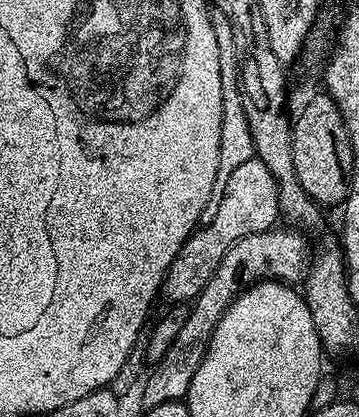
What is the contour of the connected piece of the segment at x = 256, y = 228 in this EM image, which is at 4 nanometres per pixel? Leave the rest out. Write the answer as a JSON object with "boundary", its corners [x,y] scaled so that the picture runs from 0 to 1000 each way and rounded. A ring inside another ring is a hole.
{"boundary":[[[710,374],[685,384],[685,393],[663,393],[663,403],[641,412],[641,432],[630,432],[610,475],[599,487],[602,506],[599,494],[588,506],[591,525],[585,513],[577,530],[535,554],[474,633],[446,686],[446,705],[460,715],[460,727],[532,727],[557,707],[563,691],[585,681],[585,662],[596,662],[618,633],[618,614],[630,614],[630,604],[641,604],[641,595],[663,585],[674,566],[727,561],[760,549],[783,530],[774,441],[752,417],[752,403],[741,403],[741,393],[730,393],[730,384]]]}

